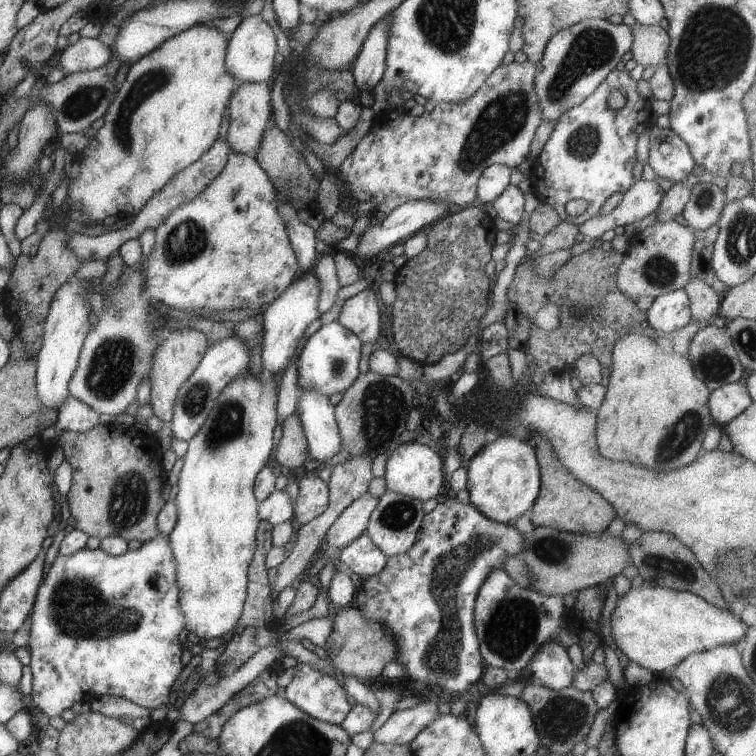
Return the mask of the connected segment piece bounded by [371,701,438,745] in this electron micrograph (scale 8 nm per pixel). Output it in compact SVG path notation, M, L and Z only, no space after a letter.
M422 701L409 709L397 709L373 732L371 744L405 745L438 715L437 704Z

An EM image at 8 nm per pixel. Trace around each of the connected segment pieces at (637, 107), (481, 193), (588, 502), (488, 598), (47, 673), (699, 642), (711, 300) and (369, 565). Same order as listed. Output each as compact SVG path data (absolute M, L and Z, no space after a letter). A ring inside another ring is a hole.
M614 69L609 75L585 98L579 105L563 112L557 121L554 122L553 132L539 156L535 158L531 166L529 180L532 185L534 195L539 203L544 203L553 208L560 221L581 225L586 219L597 215L605 200L609 196L619 192L623 193L629 186L634 184L632 170L636 164L635 145L638 134L645 128L651 126L652 117L650 115L649 104L638 96L636 92L636 82L631 80L629 72L622 70L618 72ZM618 89L625 94L625 105L621 110L612 112L607 108L606 100L609 90ZM582 199L588 203L587 209L579 216L571 217L565 213L564 205L571 200Z
M496 163L486 167L477 179L476 198L483 205L493 203L493 200L508 186L513 168Z
M536 433L529 440L532 441L531 444L535 450L540 475L540 490L528 514L533 528L548 527L565 533L599 537L616 518L613 508L594 491L573 480L572 475L569 475L557 458L552 456L550 445L542 438L542 435Z
M500 569L489 572L477 592L473 619L479 651L486 666L500 667L512 674L521 671L531 656L562 626L563 596L543 597L521 589Z
M157 534L151 540L143 543L137 550L126 551L117 557L108 556L98 549L89 550L89 548L81 548L69 555L58 554L49 566L49 570L43 578L43 583L38 587L32 610L31 624L28 630L29 641L27 643L29 655L31 655L31 662L28 666L32 673L32 690L29 698L30 702L44 715L49 718L56 717L66 708L70 708L74 702L87 703L101 696L124 699L149 711L169 703L171 685L183 668L180 658L182 649L177 636L180 630L184 628L184 619L178 608L178 589L174 582L174 561L168 546L168 536Z
M642 585L630 590L618 598L611 614L611 634L615 641L614 649L619 649L629 661L651 670L658 675L673 666L677 666L685 656L692 652L709 650L720 645L731 645L742 641L748 627L732 610L719 609L705 603L700 597L686 591L677 591L664 587Z
M690 279L683 287L689 298L690 316L695 321L711 321L718 313L721 296L717 295L711 286L701 280Z
M364 533L338 553L340 562L343 562L351 572L359 575L361 579L381 573L386 564L386 557Z

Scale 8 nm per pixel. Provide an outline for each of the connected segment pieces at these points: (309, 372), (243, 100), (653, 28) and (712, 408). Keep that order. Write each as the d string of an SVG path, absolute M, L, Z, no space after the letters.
M336 321L319 326L304 342L298 360L297 387L316 389L328 398L335 392L343 392L358 376L358 361L362 343Z
M269 82L241 83L237 94L229 102L229 126L227 126L226 144L231 153L241 155L254 155L259 149L259 144L267 120L272 116L271 85Z
M633 24L631 54L637 65L656 66L668 52L668 33L659 25Z
M743 382L728 383L710 392L708 410L714 425L724 428L752 404Z

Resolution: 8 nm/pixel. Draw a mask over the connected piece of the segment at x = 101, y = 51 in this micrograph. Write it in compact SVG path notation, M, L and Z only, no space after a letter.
M79 38L75 43L71 43L61 51L59 62L64 75L78 71L91 71L101 67L112 58L112 48L105 46L103 42L99 42L97 38Z

